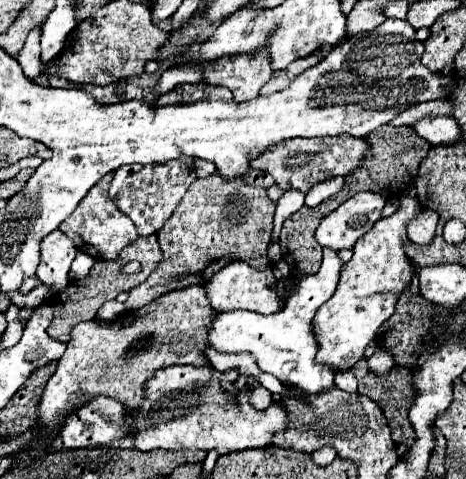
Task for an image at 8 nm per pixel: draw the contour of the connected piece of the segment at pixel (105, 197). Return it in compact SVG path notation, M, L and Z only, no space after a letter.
M105 175L105 179L101 179L101 183L97 183L87 195L85 199L77 205L77 209L59 225L59 229L73 239L75 247L81 253L91 255L93 259L113 259L117 257L129 243L133 243L139 235L137 235L137 227L133 225L133 221L121 213L117 209L117 205L109 199L109 185L111 185L113 175Z

